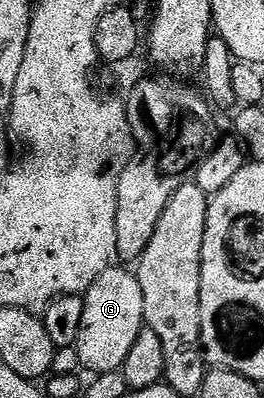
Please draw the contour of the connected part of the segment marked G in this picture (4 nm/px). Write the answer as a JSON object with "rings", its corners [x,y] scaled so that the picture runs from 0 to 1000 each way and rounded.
{"rings":[[[424,666],[420,676],[383,683],[367,704],[311,741],[322,764],[322,794],[307,794],[307,834],[292,844],[280,874],[299,897],[303,922],[345,930],[348,942],[462,932],[473,894],[504,877],[519,844],[549,827],[542,786],[549,754],[534,714],[508,686],[496,688],[462,666]]]}

